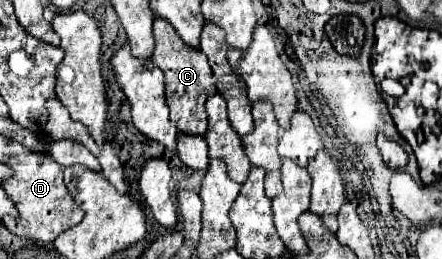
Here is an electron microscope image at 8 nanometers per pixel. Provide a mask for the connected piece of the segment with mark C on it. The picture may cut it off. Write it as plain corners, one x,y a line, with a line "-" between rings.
164,17
154,19
154,39
156,39
156,45
150,59
154,65
162,69
166,77
166,103
170,109
170,121
174,121
178,131
182,133
204,135
206,123
208,123
204,113
204,103
210,95
216,93
216,83
214,83
206,55
200,49
188,47

